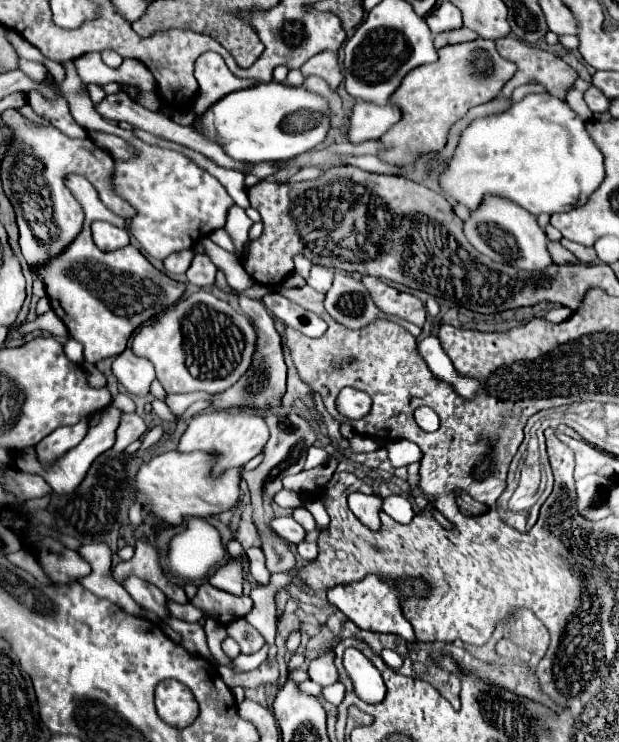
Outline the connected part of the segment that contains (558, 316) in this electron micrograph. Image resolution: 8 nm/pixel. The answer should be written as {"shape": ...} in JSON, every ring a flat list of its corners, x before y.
{"shape":[[559,306,550,310,544,318,551,323,561,323,573,314,573,311,567,307]]}

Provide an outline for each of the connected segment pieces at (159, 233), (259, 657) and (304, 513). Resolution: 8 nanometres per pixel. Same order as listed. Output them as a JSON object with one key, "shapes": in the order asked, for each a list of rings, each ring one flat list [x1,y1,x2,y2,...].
{"shapes":[[[66,63,64,69,66,79,60,89,68,99,76,123,84,129,114,133,126,139,126,143,130,143,130,147,134,147,136,151,134,159,114,163,114,175,110,177,110,185,114,187,114,193,118,197,128,199,128,203,136,209,136,215,130,221,130,233,154,259,166,259,170,253,192,249,202,237,226,225,226,211,234,205,234,201,216,177,198,167,186,155,158,145,148,145,132,131,124,131,118,125,104,121,98,111,94,111,90,97,82,91,84,85,76,75,74,63]],[[266,643,258,653,254,653,254,655,238,655,236,659,234,659,234,671,252,671,252,669,256,669,260,663,264,663,266,659,268,659,268,649,270,649,270,645]],[[304,506,294,509,292,516,295,521,302,525,306,532,317,528,313,515]]]}

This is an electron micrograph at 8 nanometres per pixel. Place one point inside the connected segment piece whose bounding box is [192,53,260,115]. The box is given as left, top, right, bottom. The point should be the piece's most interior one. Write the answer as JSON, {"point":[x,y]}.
{"point":[215,80]}

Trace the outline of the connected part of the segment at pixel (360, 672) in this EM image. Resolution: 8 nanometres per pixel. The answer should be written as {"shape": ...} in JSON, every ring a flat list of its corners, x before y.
{"shape":[[348,649,344,653,344,669,354,685,354,693,366,703,380,703,386,695,384,681,380,681,380,673,374,663,358,649]]}

